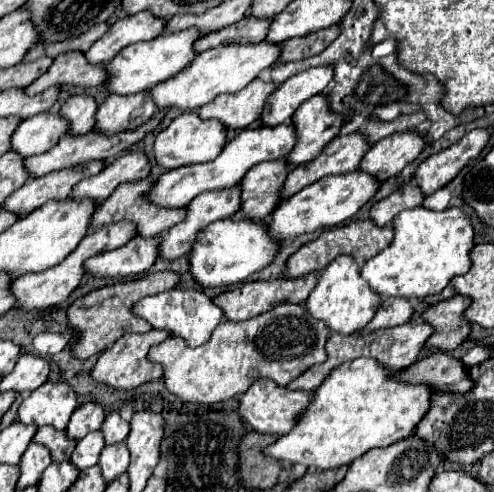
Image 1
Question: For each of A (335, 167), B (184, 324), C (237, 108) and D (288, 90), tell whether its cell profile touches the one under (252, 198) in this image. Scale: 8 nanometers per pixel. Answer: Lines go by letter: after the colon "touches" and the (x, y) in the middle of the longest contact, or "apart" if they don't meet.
A: touches (282, 185)
B: apart
C: apart
D: apart

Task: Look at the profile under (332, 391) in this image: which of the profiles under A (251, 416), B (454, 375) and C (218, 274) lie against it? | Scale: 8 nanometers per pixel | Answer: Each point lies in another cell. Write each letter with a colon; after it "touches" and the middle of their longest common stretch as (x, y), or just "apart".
A: touches (298, 415)
B: touches (410, 383)
C: apart

